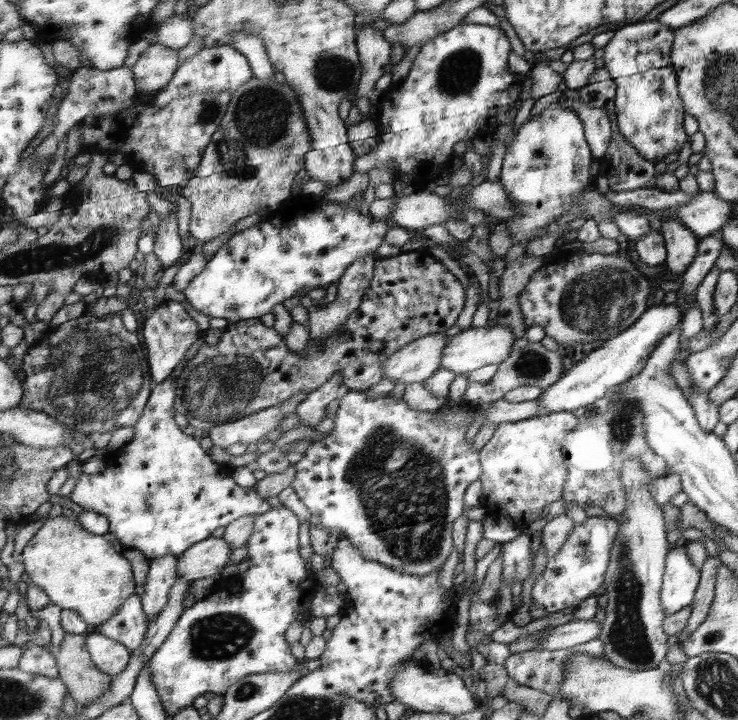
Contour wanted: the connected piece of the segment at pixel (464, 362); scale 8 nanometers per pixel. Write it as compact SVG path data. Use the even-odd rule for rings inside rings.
M508 325L470 327L457 335L450 336L443 350L442 368L458 374L469 374L488 364L504 362L512 352L512 344L517 336Z

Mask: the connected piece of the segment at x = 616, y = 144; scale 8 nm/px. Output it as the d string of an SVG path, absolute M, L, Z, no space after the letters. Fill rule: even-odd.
M614 125L611 140L612 144L608 147L606 156L596 160L598 165L600 165L599 174L606 176L609 188L620 192L623 190L636 190L637 188L646 187L647 182L656 176L656 164L638 155L638 151L631 145L631 142L620 134L617 125Z

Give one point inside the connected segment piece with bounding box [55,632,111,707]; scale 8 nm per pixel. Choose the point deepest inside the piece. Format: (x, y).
(86, 682)

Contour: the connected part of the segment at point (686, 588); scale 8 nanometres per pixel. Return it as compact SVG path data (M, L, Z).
M685 543L672 546L667 554L666 577L662 589L662 603L669 615L686 609L694 600L701 573L694 566Z

